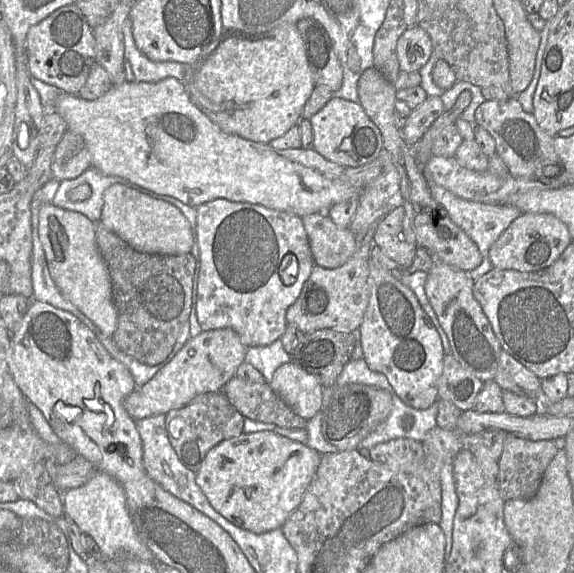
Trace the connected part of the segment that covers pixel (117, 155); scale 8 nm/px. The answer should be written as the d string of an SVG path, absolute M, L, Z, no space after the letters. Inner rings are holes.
M166 78L157 83L132 83L125 81L120 85L112 85L104 95L93 101L84 100L79 95L61 93L61 96L58 98L55 105L55 111L65 120L69 130L79 134L83 138L91 157L91 167L96 168L106 175L125 178L132 183L135 183L158 195L173 197L184 204L195 208L209 201L226 199L239 203L259 204L270 209L292 213L303 218L304 216L312 213L324 212L332 205L350 199L354 196L360 197L360 194L364 189L357 188L346 180L344 176L345 167L329 161L314 149L305 149L301 147L298 149L279 150L265 143L253 142L242 137L223 132L192 103L184 84L175 78Z

